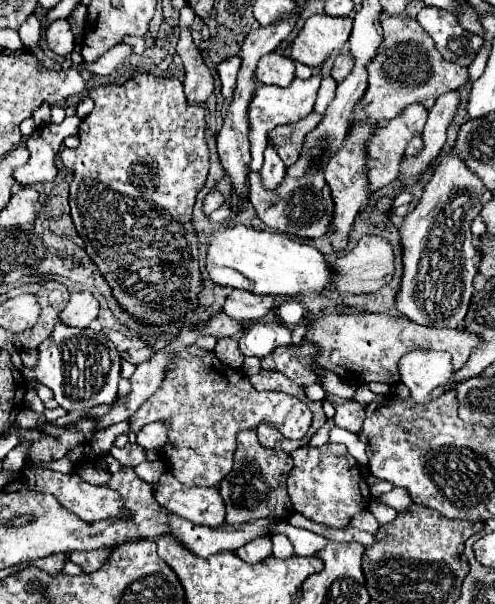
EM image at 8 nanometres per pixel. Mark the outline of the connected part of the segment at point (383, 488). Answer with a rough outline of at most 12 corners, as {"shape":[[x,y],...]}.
{"shape":[[369,475],[366,482],[372,497],[382,496],[394,488],[390,482]]}

